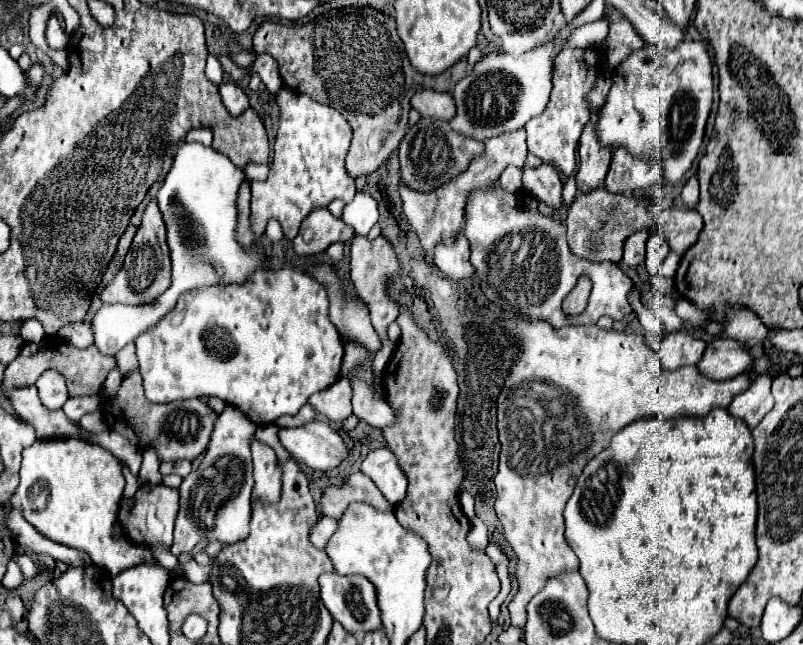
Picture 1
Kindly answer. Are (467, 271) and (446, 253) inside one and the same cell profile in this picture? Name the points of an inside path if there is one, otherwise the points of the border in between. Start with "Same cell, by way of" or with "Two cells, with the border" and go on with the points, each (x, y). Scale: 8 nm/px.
Same cell, by way of (453, 267)

